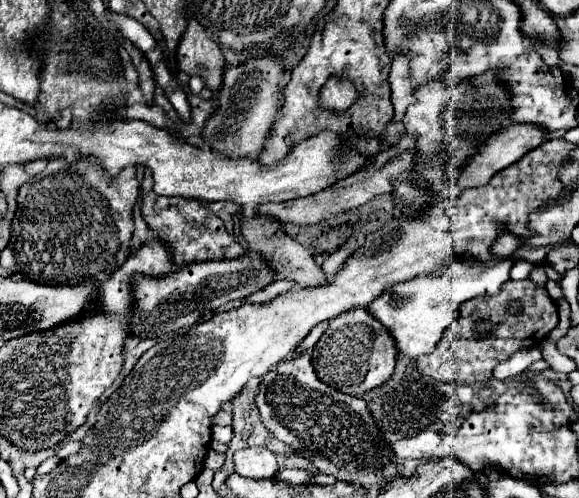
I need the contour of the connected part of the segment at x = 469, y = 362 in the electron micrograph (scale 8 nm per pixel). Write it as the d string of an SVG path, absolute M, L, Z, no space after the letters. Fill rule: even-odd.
M508 281L504 289L494 297L476 297L460 307L458 319L446 327L438 347L418 359L418 367L424 375L444 383L488 385L492 369L512 357L526 345L538 345L558 325L558 309L544 287L532 281ZM518 301L524 307L522 315L508 315L508 303Z

